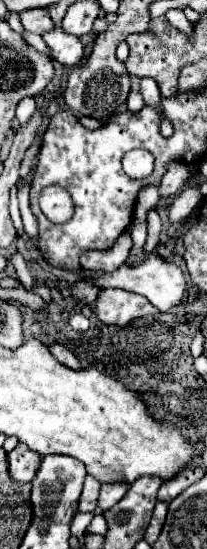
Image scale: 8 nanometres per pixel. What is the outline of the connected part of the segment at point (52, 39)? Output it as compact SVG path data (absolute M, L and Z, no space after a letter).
M54 28L46 34L42 34L46 46L52 52L52 58L58 60L64 66L76 66L82 56L84 56L84 46L80 42L80 38L72 36L72 34L64 34L60 28Z

